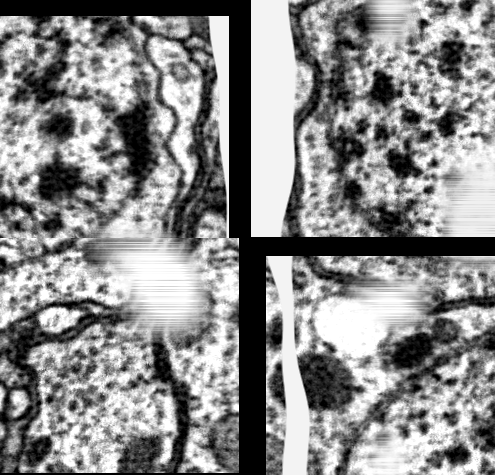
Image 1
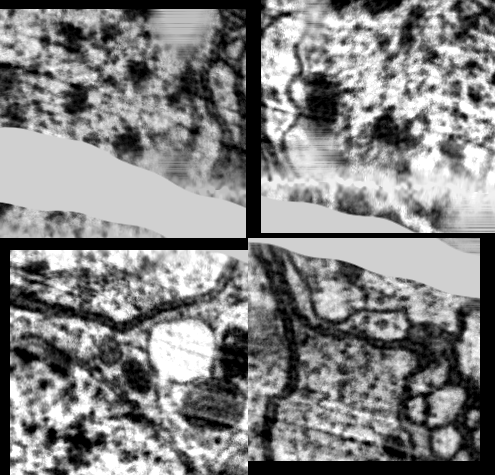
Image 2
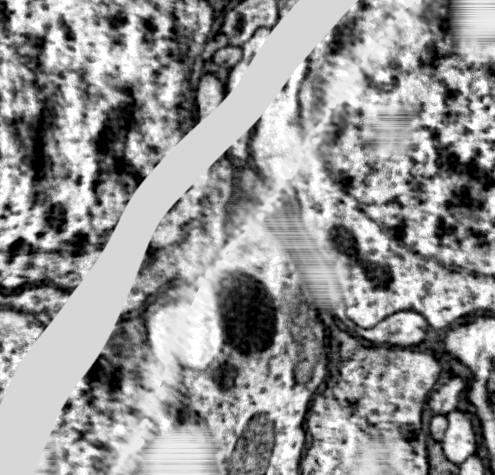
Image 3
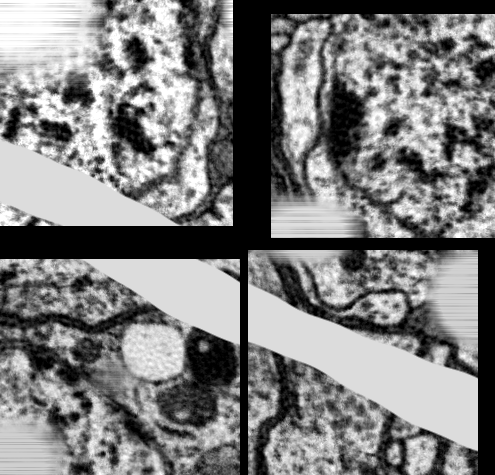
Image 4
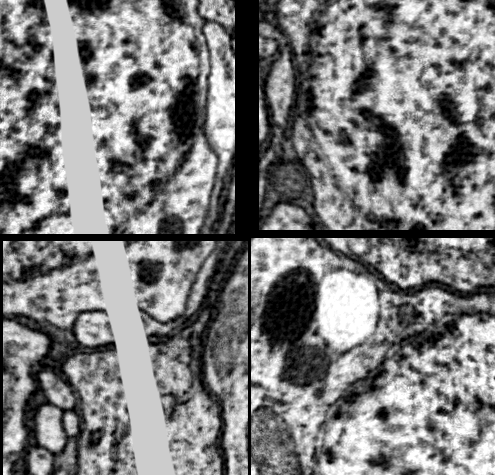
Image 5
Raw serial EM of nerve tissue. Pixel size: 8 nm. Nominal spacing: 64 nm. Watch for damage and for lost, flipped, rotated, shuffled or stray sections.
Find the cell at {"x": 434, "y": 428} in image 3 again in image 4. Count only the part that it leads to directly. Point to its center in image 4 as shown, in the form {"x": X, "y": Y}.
{"x": 394, "y": 452}

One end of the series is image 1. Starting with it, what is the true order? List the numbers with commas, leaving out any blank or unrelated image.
1, 2, 4, 5, 3

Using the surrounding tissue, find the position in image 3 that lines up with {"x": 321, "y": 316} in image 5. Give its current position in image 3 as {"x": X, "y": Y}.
{"x": 215, "y": 323}

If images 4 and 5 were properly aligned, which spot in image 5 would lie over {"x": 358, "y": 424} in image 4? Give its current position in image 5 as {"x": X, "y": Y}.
{"x": 100, "y": 393}

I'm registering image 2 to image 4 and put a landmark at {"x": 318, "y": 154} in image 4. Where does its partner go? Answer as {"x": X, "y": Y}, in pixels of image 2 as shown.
{"x": 298, "y": 134}

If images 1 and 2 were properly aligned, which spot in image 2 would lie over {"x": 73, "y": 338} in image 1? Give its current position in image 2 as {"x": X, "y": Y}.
{"x": 375, "y": 343}

